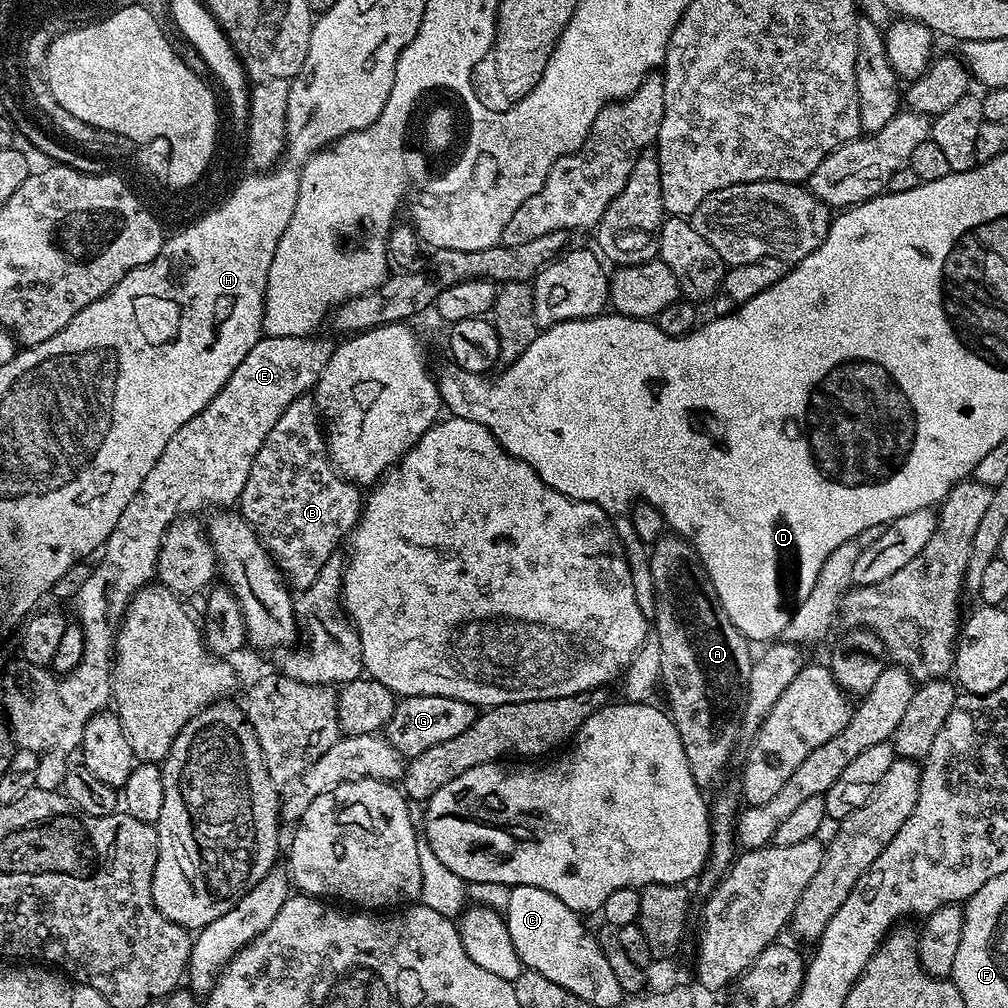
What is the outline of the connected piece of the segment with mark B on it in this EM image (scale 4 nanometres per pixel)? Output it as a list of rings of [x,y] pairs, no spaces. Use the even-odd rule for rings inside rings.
[[[305,394],[282,410],[282,418],[278,418],[278,422],[274,422],[274,430],[266,434],[262,450],[254,454],[254,466],[250,466],[250,478],[246,478],[246,486],[242,486],[238,511],[256,529],[257,537],[278,561],[287,579],[293,585],[296,583],[297,589],[303,590],[312,585],[314,578],[318,578],[322,566],[337,555],[336,547],[351,537],[362,511],[360,492],[361,489],[341,476],[332,463],[326,432],[322,427],[322,413],[316,408],[315,399]]]

